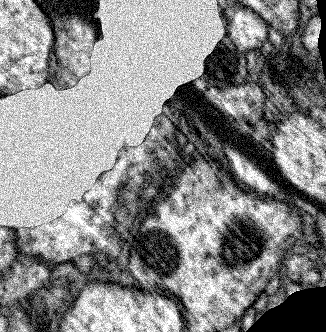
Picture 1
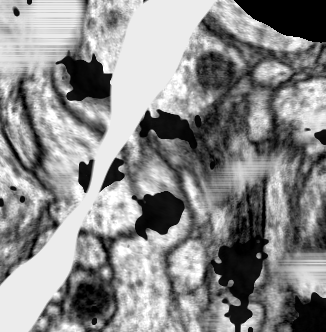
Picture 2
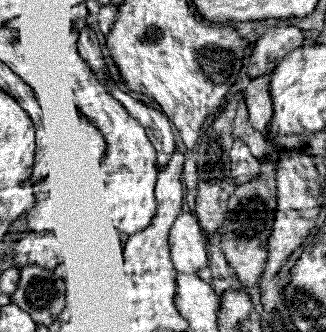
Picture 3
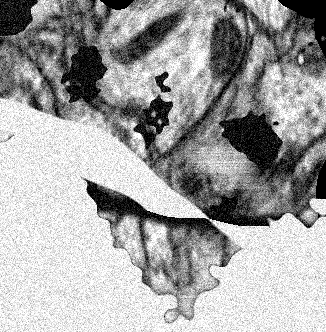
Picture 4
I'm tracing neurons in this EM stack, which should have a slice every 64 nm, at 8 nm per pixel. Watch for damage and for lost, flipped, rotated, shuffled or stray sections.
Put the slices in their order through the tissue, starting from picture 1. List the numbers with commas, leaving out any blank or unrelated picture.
1, 4, 3, 2

